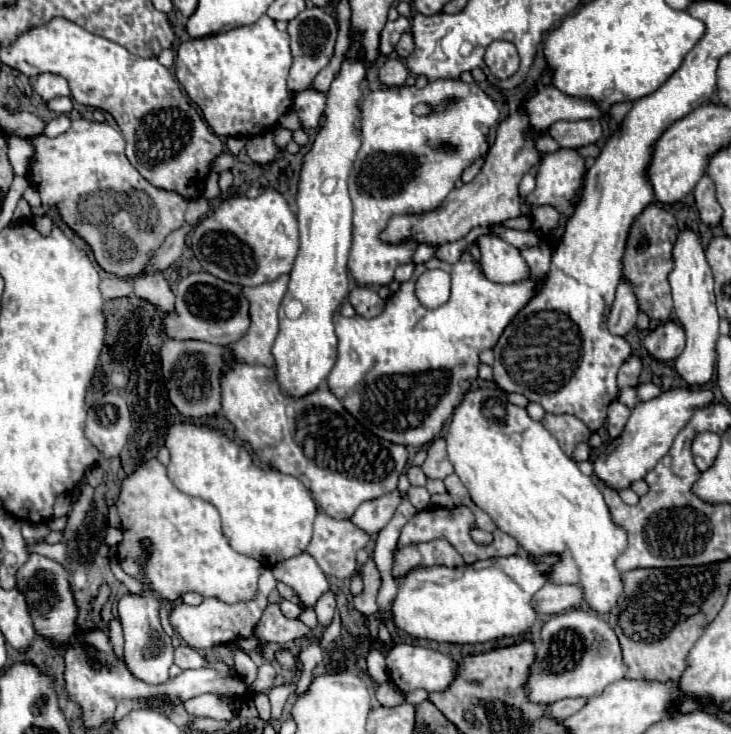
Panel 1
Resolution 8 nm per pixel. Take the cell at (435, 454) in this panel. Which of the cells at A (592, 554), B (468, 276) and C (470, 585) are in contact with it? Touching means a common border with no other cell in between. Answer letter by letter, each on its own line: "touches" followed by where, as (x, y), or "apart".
A: touches (447, 454)
B: touches (432, 441)
C: apart

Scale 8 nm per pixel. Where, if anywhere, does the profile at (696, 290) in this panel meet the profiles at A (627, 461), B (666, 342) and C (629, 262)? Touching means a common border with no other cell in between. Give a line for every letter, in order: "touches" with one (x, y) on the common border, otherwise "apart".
A: touches (694, 386)
B: touches (684, 334)
C: touches (669, 274)

